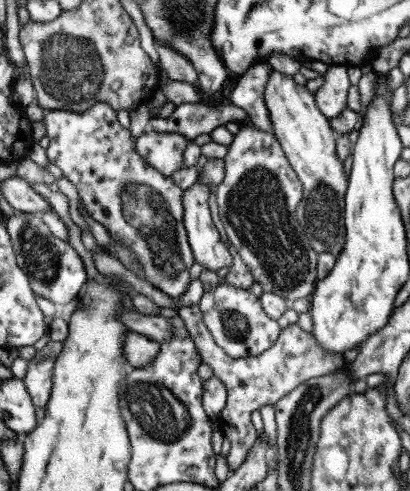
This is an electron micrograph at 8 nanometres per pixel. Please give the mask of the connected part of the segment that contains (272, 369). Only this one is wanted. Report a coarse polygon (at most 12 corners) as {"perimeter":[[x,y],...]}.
{"perimeter":[[198,304],[180,307],[201,362],[226,388],[216,420],[231,470],[257,439],[250,413],[335,372],[342,355],[296,323],[232,359]]}

